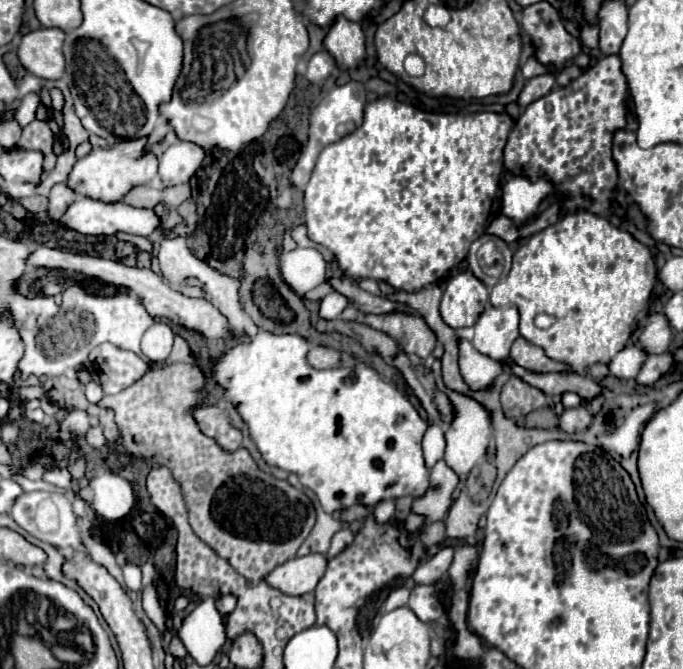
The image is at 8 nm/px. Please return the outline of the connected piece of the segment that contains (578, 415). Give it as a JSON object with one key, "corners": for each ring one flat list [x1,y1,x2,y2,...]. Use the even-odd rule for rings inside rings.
{"corners":[[567,408,561,416,559,416,559,428,563,432,577,432,577,430,585,430,591,424,591,414,583,408]]}

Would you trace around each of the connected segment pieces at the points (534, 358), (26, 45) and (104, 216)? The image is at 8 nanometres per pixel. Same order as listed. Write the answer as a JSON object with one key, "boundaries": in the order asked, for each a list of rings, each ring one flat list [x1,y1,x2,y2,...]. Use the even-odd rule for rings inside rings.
{"boundaries":[[[519,336,515,342,513,342,513,348,511,348,511,354,509,354,519,366,527,368,527,370,533,370,533,372,561,372,561,370,571,370,575,372,573,366,567,366,563,362,555,362,551,358,545,356,543,348,539,346,533,346,531,342,527,342,523,336]],[[39,28,25,36,17,46,17,56,23,68,43,80,59,80,65,70,63,60,63,30,59,28]],[[79,196,73,204,69,204,69,208,65,210,65,214,59,218,61,226,75,230,79,234,115,234,115,232,125,232,125,234,139,234,139,236,149,236,157,226,159,226,159,218,153,214,153,210,143,210,143,208,133,208,127,204,103,204,99,200,91,200,85,196]]]}

